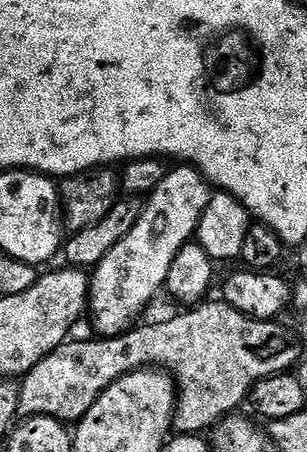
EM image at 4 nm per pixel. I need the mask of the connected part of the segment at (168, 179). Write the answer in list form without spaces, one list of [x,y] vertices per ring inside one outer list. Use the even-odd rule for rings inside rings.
[[[190,166],[172,167],[149,193],[147,205],[142,205],[131,233],[121,238],[121,242],[117,242],[117,246],[113,246],[113,250],[109,250],[100,263],[103,272],[107,272],[107,268],[111,268],[111,272],[103,276],[103,284],[99,284],[99,288],[90,288],[90,292],[99,292],[99,296],[103,296],[103,292],[107,292],[107,296],[111,296],[111,292],[131,292],[131,300],[126,306],[120,306],[115,300],[90,302],[90,311],[95,311],[95,324],[103,331],[100,333],[104,337],[128,331],[134,311],[145,307],[159,291],[164,291],[171,264],[185,245],[196,239],[201,214],[205,214],[205,206],[209,206],[212,195],[213,189],[207,179],[198,168]],[[115,264],[119,264],[119,268],[115,268]],[[135,276],[139,276],[139,288],[135,288]]]

